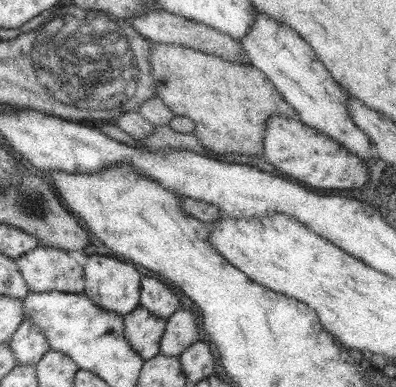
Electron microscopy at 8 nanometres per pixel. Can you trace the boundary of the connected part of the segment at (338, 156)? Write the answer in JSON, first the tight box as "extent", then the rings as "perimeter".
{"extent":[264,115,370,190],"perimeter":[[[282,115],[268,117],[264,137],[264,156],[268,158],[270,164],[274,164],[284,174],[314,188],[326,188],[326,190],[362,188],[370,178],[366,161],[352,154],[340,142],[330,140],[326,134],[304,124],[299,117],[288,118]]]}

